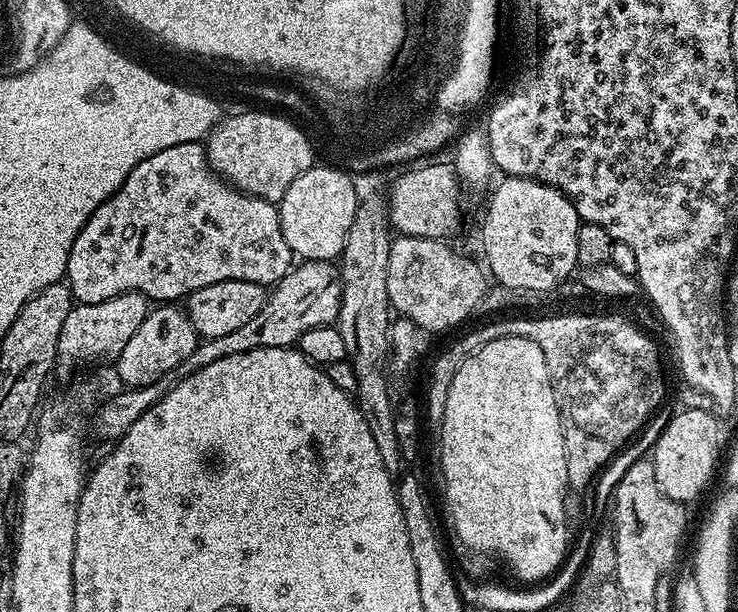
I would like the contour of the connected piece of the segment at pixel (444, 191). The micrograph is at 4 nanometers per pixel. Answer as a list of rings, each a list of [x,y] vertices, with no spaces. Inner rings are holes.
[[[424,162],[420,165],[421,168],[414,168],[418,166],[412,166],[408,169],[409,172],[404,172],[396,181],[392,184],[392,189],[390,187],[386,192],[386,203],[387,203],[387,213],[388,213],[388,223],[399,235],[402,236],[417,236],[418,238],[434,238],[435,240],[444,240],[448,238],[451,232],[456,232],[460,228],[460,188],[462,189],[461,181],[458,179],[456,174],[456,169],[451,163],[448,164],[426,164],[430,162]]]

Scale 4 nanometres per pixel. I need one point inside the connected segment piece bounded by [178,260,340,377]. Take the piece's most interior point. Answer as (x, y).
(308, 295)

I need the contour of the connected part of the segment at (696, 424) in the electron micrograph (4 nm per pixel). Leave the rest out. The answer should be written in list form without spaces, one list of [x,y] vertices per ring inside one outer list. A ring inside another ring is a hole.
[[[684,408],[681,410],[677,416],[672,416],[668,420],[668,425],[665,426],[664,429],[660,432],[660,437],[656,440],[656,445],[652,448],[652,453],[650,453],[650,459],[652,465],[654,466],[654,474],[658,478],[658,486],[662,489],[662,491],[667,494],[670,498],[674,498],[675,500],[679,500],[681,502],[689,502],[688,500],[692,500],[695,498],[696,495],[699,494],[700,491],[703,490],[704,487],[707,486],[708,483],[712,480],[712,475],[717,475],[718,472],[718,465],[721,463],[722,460],[722,452],[720,456],[720,420],[718,417],[715,416],[717,413],[715,411],[707,412],[704,408]]]

